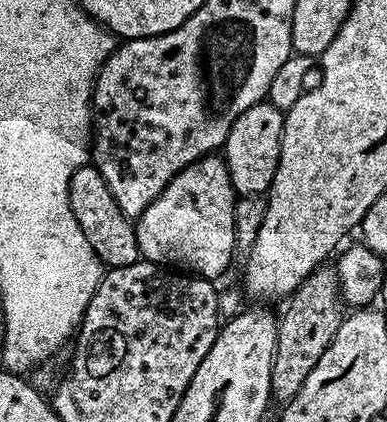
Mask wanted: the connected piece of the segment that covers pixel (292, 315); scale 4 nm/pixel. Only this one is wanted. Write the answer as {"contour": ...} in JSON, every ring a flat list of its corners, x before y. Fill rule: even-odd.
{"contour":[[319,267,296,287,296,291,285,298,286,305,280,309,277,318,278,334,276,335,276,353,270,375,270,395,275,402,285,403,304,387,304,379,312,372,312,367,320,363,320,355,332,343,339,323,344,316,343,302,340,300,337,268]]}

